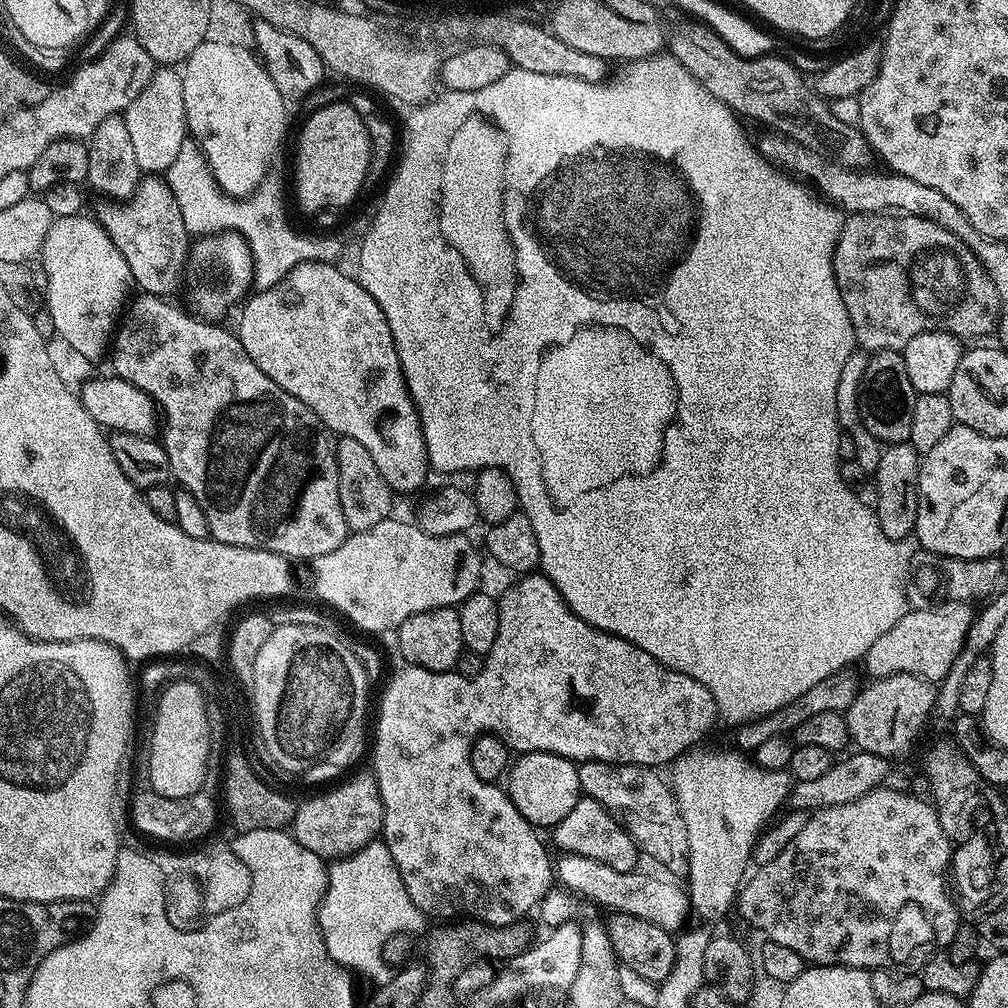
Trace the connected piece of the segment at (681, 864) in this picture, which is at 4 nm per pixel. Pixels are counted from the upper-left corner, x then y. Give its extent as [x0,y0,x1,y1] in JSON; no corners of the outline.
[579,760,689,878]

